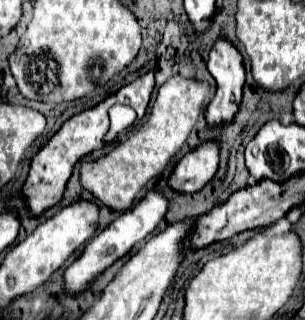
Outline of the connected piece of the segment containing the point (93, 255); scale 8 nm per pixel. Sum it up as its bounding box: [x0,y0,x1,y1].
[65,190,169,294]

